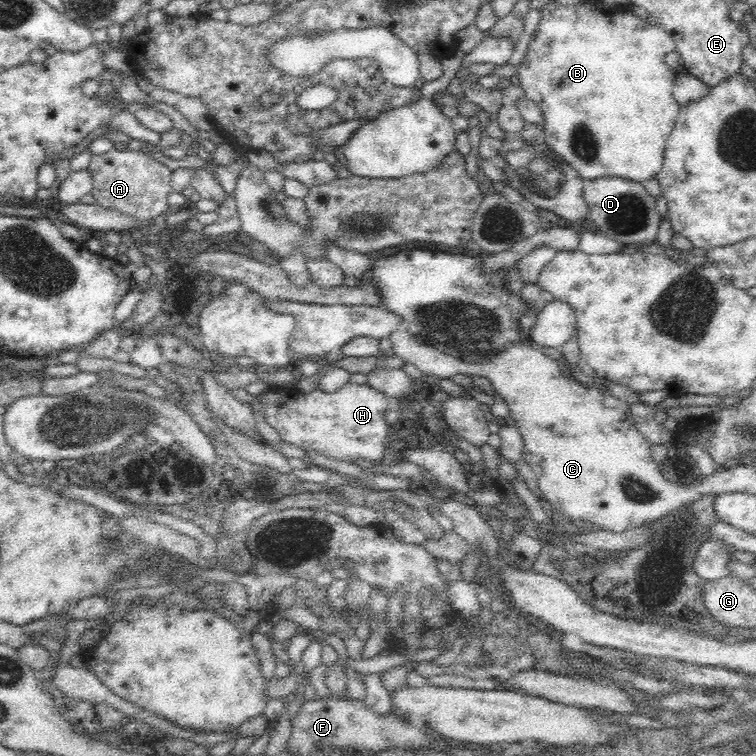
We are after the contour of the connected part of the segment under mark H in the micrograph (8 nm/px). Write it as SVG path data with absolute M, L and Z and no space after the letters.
M351 383L341 386L336 392L322 392L317 388L306 394L300 393L295 385L288 385L284 388L278 385L268 386L255 396L256 402L264 411L264 419L278 432L284 442L303 450L314 450L332 460L369 465L382 461L384 448L390 439L391 425L385 421L386 399L387 396L383 392L370 385Z

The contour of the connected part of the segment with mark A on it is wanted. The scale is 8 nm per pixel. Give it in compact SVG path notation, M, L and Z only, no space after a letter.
M112 148L104 154L94 155L87 169L93 180L91 194L102 208L120 211L140 221L152 221L171 210L168 204L168 195L173 192L171 170L152 156L129 148L122 152Z

